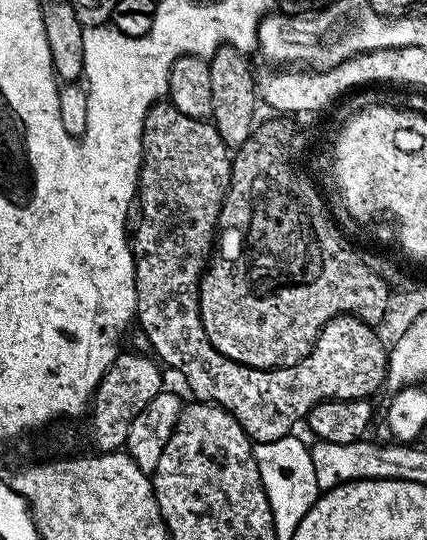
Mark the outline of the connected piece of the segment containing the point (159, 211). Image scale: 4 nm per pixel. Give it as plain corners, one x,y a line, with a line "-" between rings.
160,101
154,107
147,110
147,116
143,122
143,164
139,170
139,186
137,188
137,215
139,211
139,224
134,224
133,238
130,240
131,253
135,257
135,314
137,316
137,327
143,330
143,335
151,345
154,358
160,364
172,367
173,370
179,371
181,378
187,382
187,387
192,391
194,398
201,403
216,403
219,407
224,407
231,416
238,421
241,429
255,443
277,441
278,438
292,434
296,429
295,423
302,424
306,420
309,405
323,402
325,399
366,399
374,396
374,391
384,386
387,369
387,352
378,340
372,324
361,321
356,315
338,315
323,326
313,349
304,357
300,363
292,367
276,367
269,371
262,371
256,367
246,367
213,349
209,337
205,337
205,329
201,325
199,316
199,283
203,280
203,272
209,266
209,260
213,254
213,248
217,242
217,228
219,225
219,214
223,208
223,202
227,196
227,190
231,184
231,160
232,152
229,150
226,141
219,136
215,124
202,119
185,117
176,107
172,107
170,102

